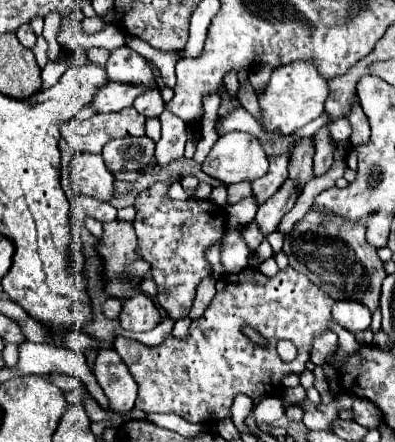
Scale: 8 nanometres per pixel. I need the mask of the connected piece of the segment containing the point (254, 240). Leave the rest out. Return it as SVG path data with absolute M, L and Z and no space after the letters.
M249 223L249 229L245 229L245 241L249 241L249 247L255 251L263 239L265 239L265 237L263 237L263 233L257 229L257 225L255 225L255 223Z

